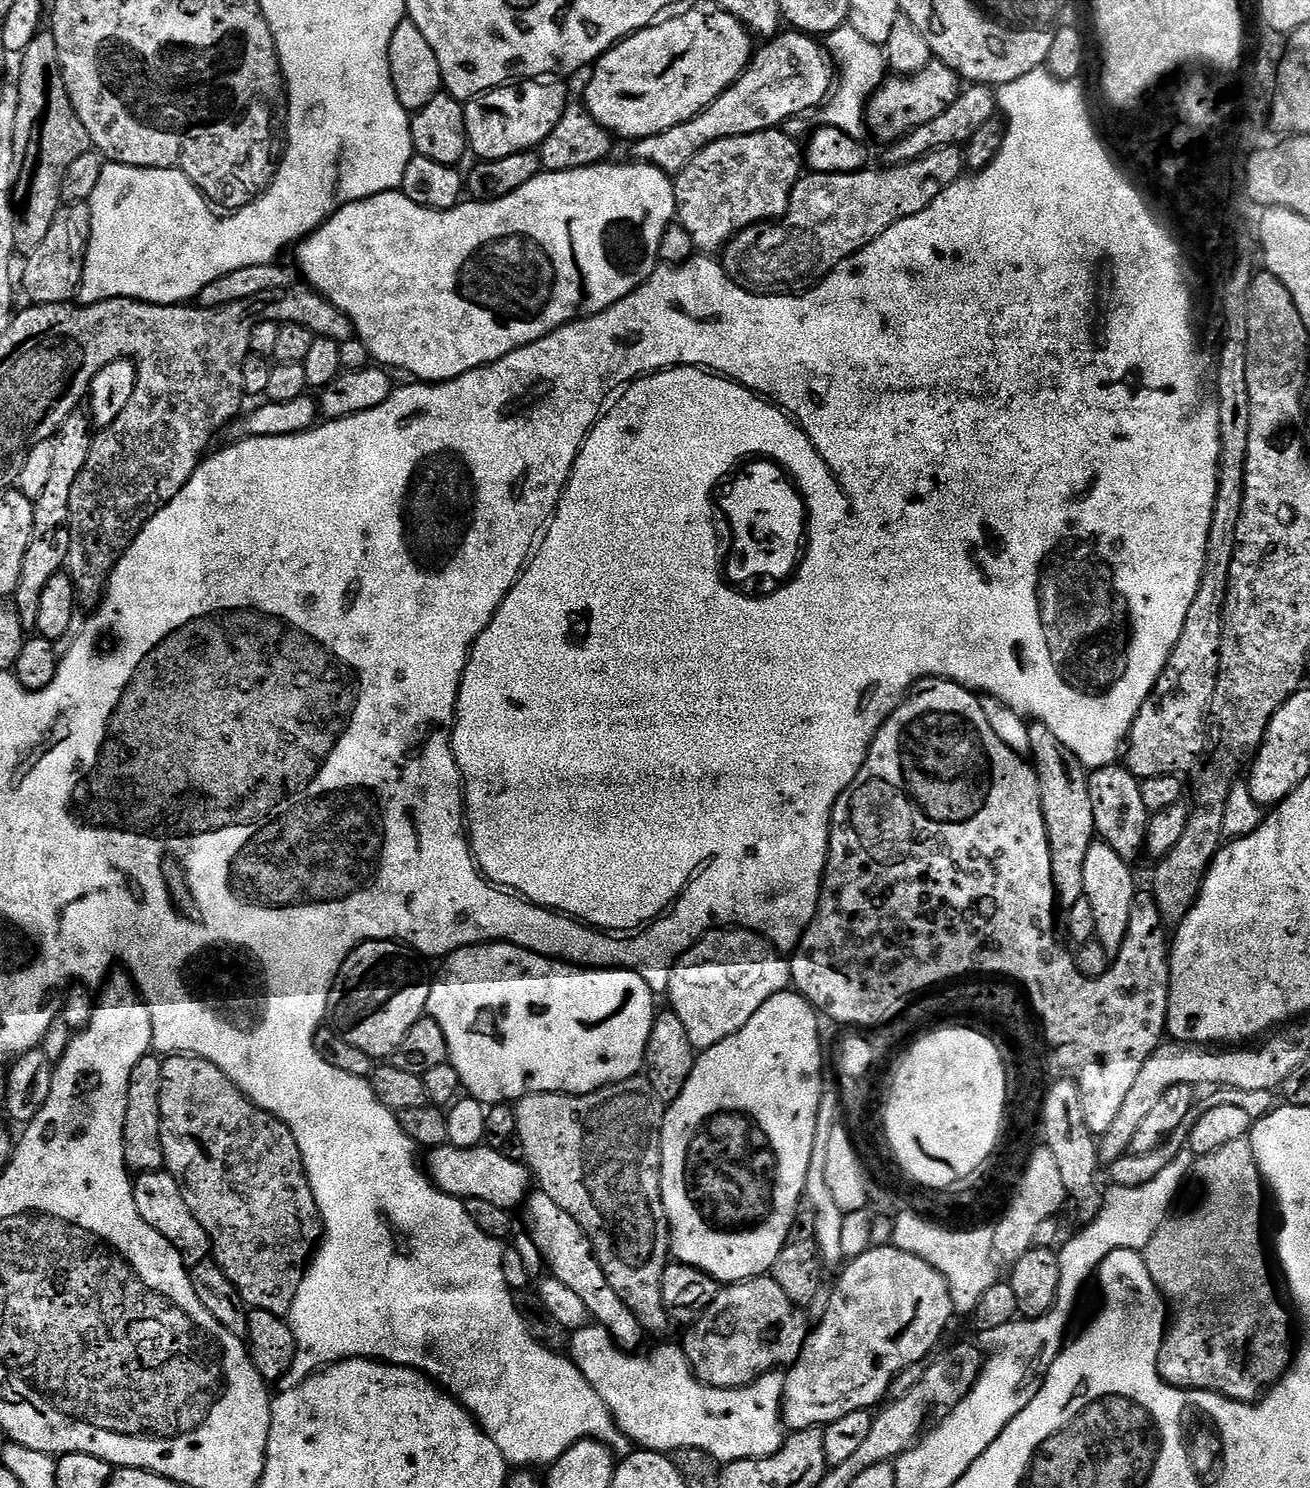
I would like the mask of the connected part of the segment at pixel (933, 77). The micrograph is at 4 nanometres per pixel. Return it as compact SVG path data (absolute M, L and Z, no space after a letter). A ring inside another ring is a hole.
M939 62L928 64L913 76L889 75L867 103L867 131L874 139L881 140L881 145L893 144L914 129L926 126L926 122L938 118L942 110L957 100L961 91L961 76Z

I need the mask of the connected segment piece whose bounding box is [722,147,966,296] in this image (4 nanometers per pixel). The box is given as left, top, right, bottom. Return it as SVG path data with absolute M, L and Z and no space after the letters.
M959 147L939 148L914 162L879 167L868 166L858 172L809 171L801 175L784 216L750 226L724 245L722 263L728 279L758 296L803 294L826 279L843 260L856 255L870 242L886 234L890 226L902 222L902 218L910 218L926 210L926 206L930 206L930 202L934 202L942 190L961 179L966 172L965 153Z

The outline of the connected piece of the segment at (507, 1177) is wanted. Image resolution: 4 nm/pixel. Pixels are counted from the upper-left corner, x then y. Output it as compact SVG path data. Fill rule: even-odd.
M446 1143L427 1153L426 1175L432 1185L459 1200L481 1200L505 1210L519 1209L527 1201L534 1181L528 1165L504 1158L495 1148L456 1148Z

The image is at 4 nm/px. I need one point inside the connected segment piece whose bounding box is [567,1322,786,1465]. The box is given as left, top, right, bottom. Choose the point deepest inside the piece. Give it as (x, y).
(655, 1400)

